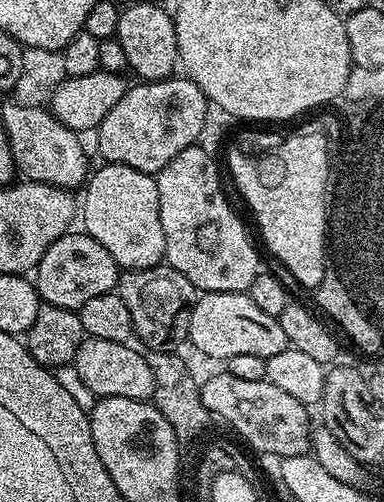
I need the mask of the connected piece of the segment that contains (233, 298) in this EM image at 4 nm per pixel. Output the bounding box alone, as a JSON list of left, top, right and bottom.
[188,292,289,362]

